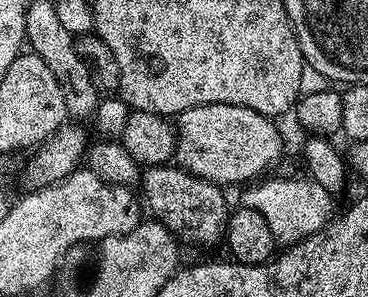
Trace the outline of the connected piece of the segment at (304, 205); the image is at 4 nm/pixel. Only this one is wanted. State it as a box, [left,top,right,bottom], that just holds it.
[242,176,333,245]

